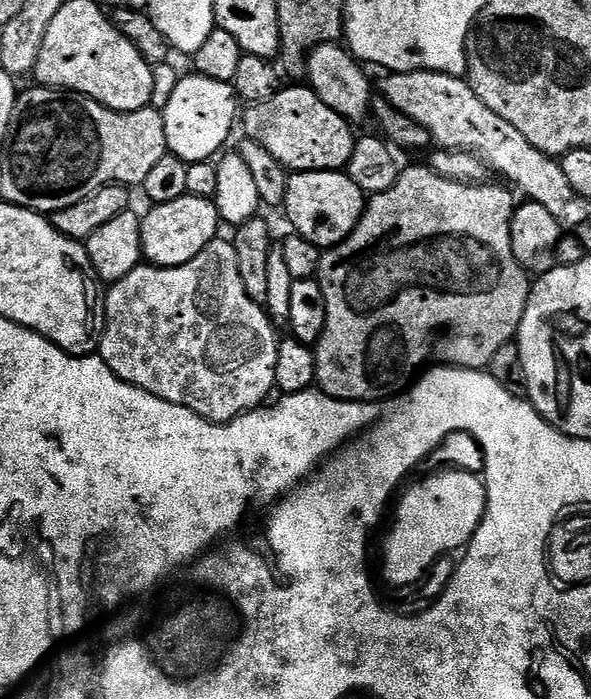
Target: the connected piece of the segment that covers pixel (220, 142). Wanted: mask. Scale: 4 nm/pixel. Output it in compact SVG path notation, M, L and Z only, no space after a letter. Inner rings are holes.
M183 75L175 84L174 93L162 110L168 151L187 165L207 163L226 146L240 110L231 84L191 75Z

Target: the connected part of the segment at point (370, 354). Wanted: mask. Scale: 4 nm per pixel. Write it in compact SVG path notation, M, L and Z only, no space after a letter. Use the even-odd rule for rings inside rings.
M420 164L406 169L405 172L403 169L397 175L394 186L390 186L390 190L375 193L365 203L364 213L356 229L341 244L335 244L321 255L318 279L322 286L322 294L326 298L326 326L322 330L320 340L314 346L314 351L315 387L324 395L332 396L336 400L353 402L390 400L401 395L429 366L487 369L500 347L517 339L522 314L526 314L528 295L532 293L533 281L518 262L518 258L514 258L514 246L510 246L510 222L514 211L513 193L507 187L499 188L496 184L488 183L451 180L439 176L432 167L424 165L423 168Z

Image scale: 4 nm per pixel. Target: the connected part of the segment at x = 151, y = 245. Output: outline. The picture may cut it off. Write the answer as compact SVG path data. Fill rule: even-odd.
M183 196L182 198L174 198L174 202L166 202L149 207L148 213L143 213L140 221L140 229L142 230L142 250L144 251L143 259L147 263L155 264L158 268L173 268L174 266L182 266L186 262L190 262L190 258L194 258L199 254L206 245L217 239L219 228L222 228L222 221L215 203L201 196Z

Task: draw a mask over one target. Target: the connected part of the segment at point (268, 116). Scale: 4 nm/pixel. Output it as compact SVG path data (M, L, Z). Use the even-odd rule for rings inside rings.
M281 87L279 92L261 104L245 107L242 112L244 133L247 139L270 150L274 158L289 173L335 172L347 169L357 137L352 136L353 125L340 116L311 87Z

